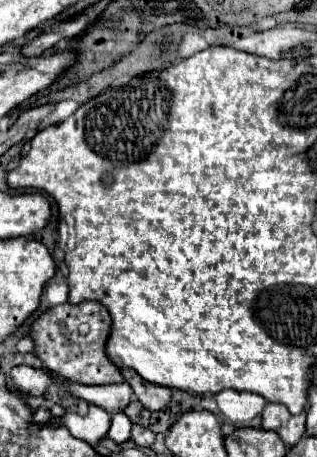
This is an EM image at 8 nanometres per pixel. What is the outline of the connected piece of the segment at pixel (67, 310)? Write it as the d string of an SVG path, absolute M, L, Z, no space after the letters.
M87 300L81 304L61 304L53 306L43 316L39 316L31 328L29 338L33 338L33 354L43 362L43 366L55 376L63 376L71 382L85 386L103 386L123 382L123 376L115 364L105 356L105 340L111 330L111 316L107 308L97 300Z

